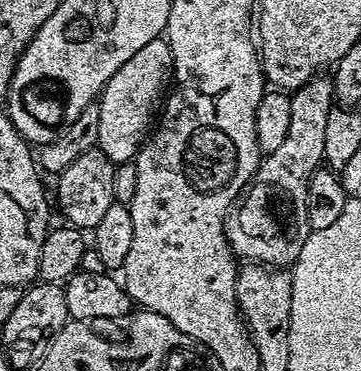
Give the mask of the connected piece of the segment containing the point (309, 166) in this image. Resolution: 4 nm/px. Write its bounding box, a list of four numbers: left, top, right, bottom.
[225,76,335,268]

